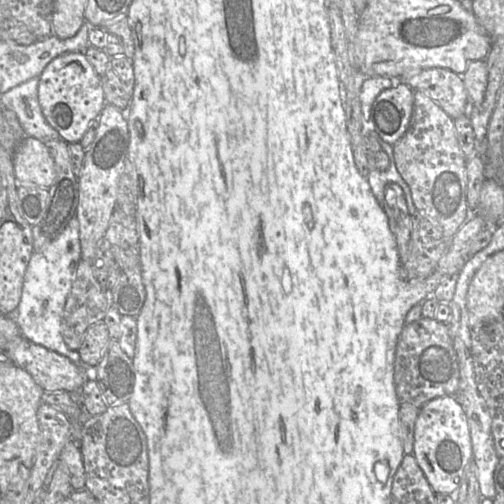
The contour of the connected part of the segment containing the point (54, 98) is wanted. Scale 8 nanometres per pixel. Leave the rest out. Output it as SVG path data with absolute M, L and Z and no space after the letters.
M70 52L54 58L39 76L38 101L46 122L68 144L80 142L90 122L99 117L106 104L100 76L83 52Z

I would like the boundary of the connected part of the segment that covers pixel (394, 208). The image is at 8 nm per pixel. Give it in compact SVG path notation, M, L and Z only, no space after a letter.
M396 183L386 185L384 189L383 209L388 217L389 228L396 239L401 264L408 259L412 218L400 185Z

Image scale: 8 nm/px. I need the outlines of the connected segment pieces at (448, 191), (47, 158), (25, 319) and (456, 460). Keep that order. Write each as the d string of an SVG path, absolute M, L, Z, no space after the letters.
M414 91L410 125L402 138L393 145L393 157L397 171L410 188L417 211L434 225L439 225L446 237L452 238L472 214L467 202L467 159L459 146L454 120L420 91Z
M26 137L13 155L14 174L19 184L36 184L49 188L55 180L54 160L46 145Z
M76 215L51 243L33 251L24 275L22 295L14 313L21 335L27 340L83 365L78 351L70 349L62 335L62 320L67 297L81 260L79 220Z
M454 396L434 398L419 409L412 455L435 494L449 495L458 490L463 471L473 459L473 451L467 416Z

